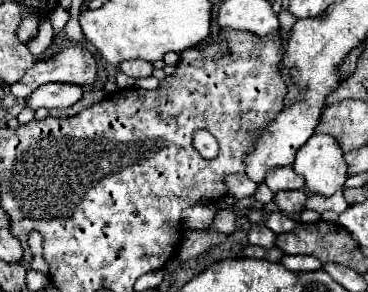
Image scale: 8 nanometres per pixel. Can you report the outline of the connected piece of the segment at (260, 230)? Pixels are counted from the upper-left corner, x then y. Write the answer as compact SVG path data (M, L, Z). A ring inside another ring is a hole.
M255 224L249 230L249 244L261 246L261 248L273 248L275 246L275 234L265 228L263 224Z

